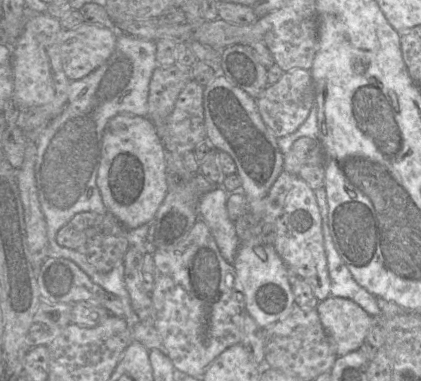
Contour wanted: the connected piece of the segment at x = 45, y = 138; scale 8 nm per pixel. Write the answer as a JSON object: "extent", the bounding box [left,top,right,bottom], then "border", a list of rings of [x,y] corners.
{"extent":[35,33,157,298],"border":[[[117,33],[115,49],[111,56],[87,76],[71,81],[66,106],[49,122],[37,140],[35,178],[47,224],[48,257],[73,261],[95,284],[121,298],[130,297],[125,287],[123,262],[111,271],[101,273],[83,254],[59,245],[56,237],[60,228],[76,214],[102,214],[108,211],[97,187],[105,128],[111,118],[121,113],[148,116],[149,84],[157,66],[155,41]]]}

